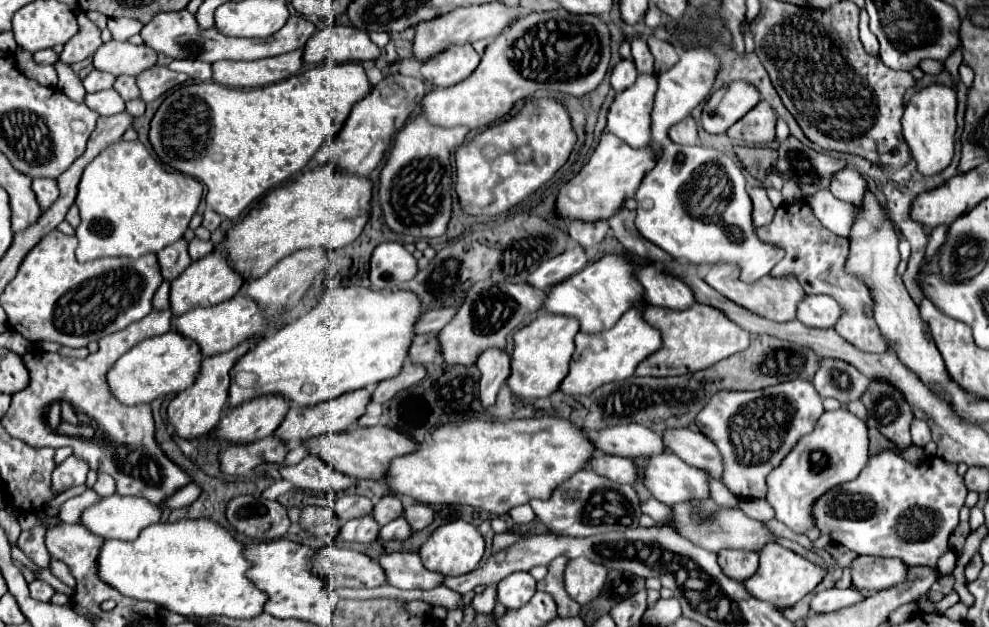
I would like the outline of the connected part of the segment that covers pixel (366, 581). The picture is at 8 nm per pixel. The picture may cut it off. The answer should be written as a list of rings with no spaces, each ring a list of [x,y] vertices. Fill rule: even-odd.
[[[321,547],[313,559],[313,571],[329,577],[333,587],[379,587],[387,585],[379,563],[353,549]]]

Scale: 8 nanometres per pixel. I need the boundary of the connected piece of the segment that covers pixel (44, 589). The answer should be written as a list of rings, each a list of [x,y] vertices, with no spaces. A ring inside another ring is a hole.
[[[39,579],[29,583],[29,591],[31,591],[31,597],[37,601],[49,601],[55,595],[55,589],[51,585],[47,585],[45,581],[39,581]]]

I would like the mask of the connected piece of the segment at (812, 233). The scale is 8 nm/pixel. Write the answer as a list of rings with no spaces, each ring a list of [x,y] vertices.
[[[791,203],[781,205],[775,213],[775,219],[757,229],[759,239],[775,243],[785,249],[785,259],[771,271],[775,277],[787,277],[795,275],[803,287],[805,293],[825,293],[835,297],[837,301],[867,301],[865,305],[871,305],[871,297],[867,287],[857,281],[855,277],[845,273],[845,259],[849,251],[849,239],[837,237],[825,229],[817,217],[813,215],[811,207],[807,203]]]

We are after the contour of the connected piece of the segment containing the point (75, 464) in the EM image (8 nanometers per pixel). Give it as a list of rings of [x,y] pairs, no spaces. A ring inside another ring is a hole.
[[[67,457],[55,471],[53,471],[53,487],[57,491],[65,491],[73,485],[81,485],[87,479],[89,465],[85,465],[79,457]]]

